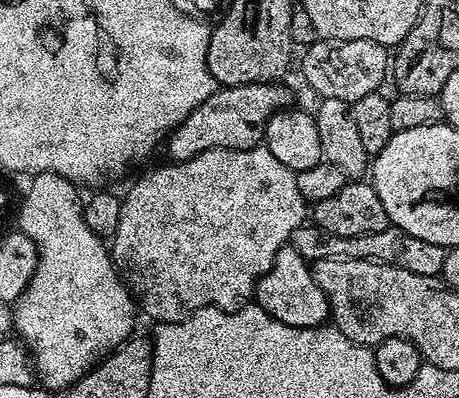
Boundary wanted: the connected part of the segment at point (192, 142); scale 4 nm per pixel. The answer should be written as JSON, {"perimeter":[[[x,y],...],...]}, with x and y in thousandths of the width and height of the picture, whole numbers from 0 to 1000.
{"perimeter":[[[623,209],[527,211],[505,221],[479,219],[429,276],[412,286],[381,322],[375,322],[362,354],[359,374],[375,405],[410,402],[447,377],[488,372],[490,377],[542,377],[566,369],[573,327],[586,296],[617,271],[636,269],[634,231]]]}

